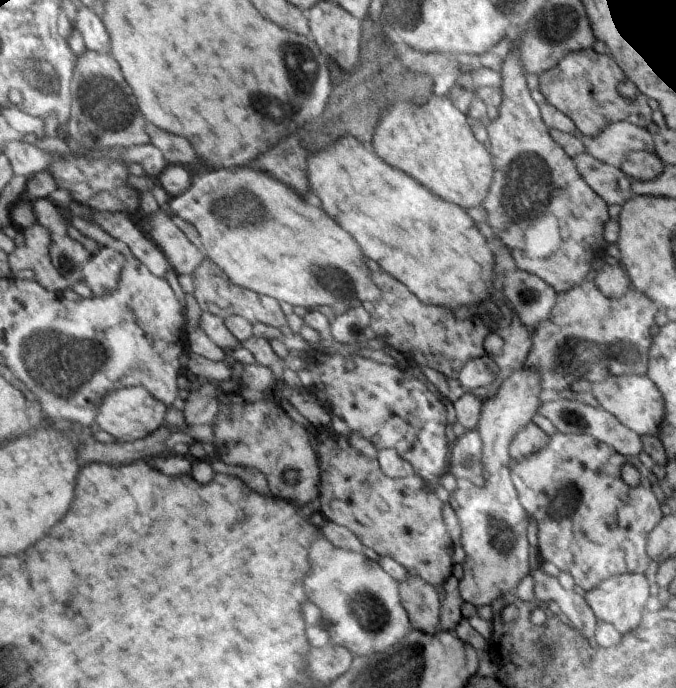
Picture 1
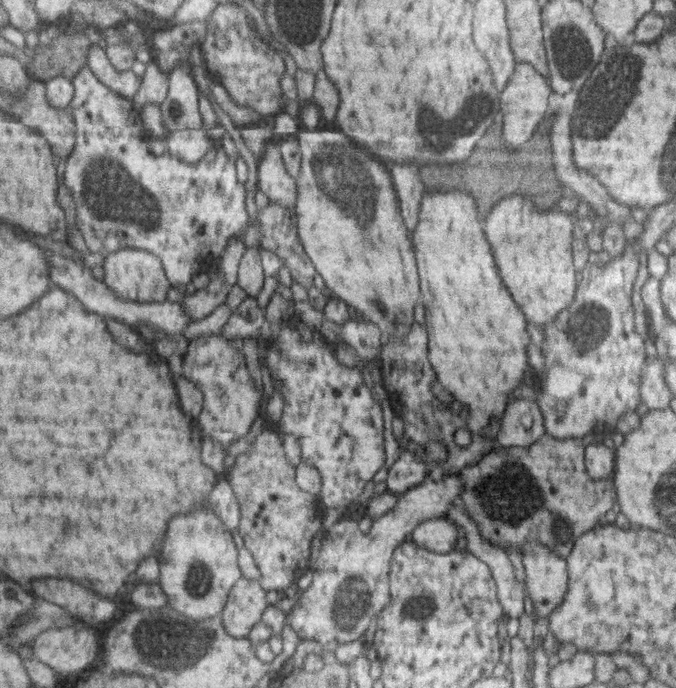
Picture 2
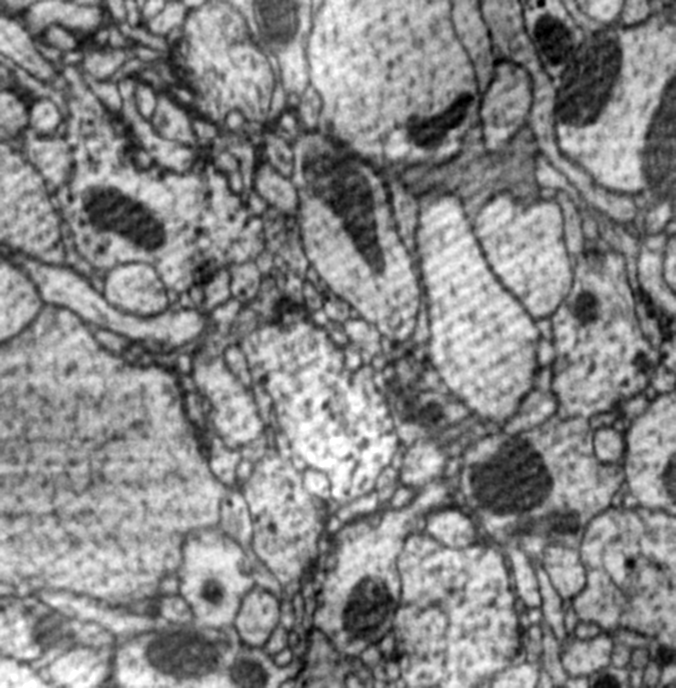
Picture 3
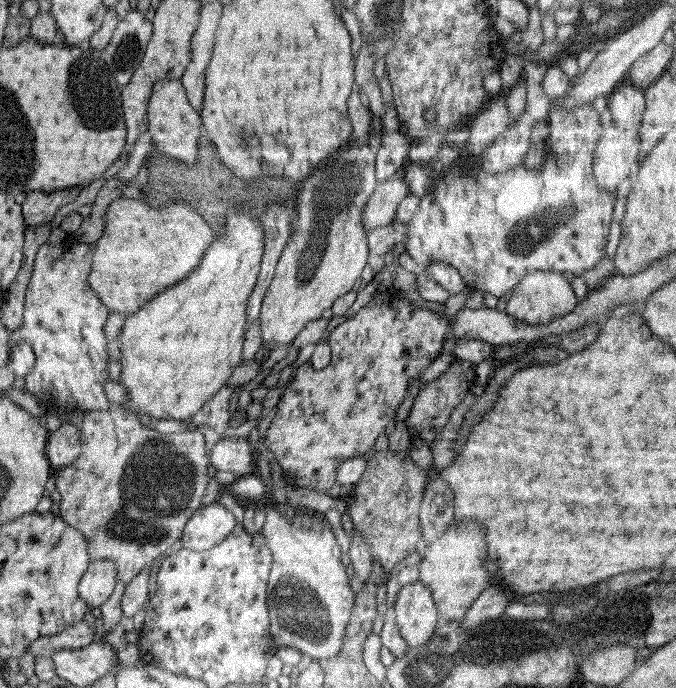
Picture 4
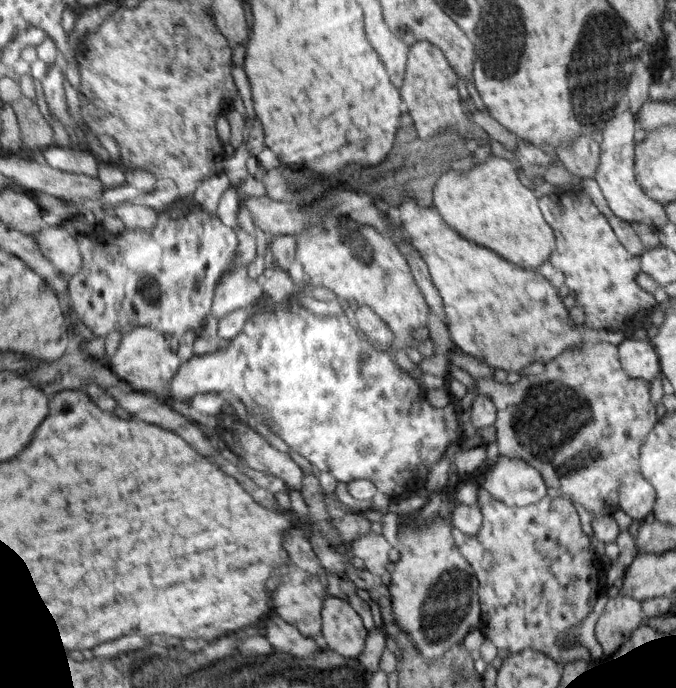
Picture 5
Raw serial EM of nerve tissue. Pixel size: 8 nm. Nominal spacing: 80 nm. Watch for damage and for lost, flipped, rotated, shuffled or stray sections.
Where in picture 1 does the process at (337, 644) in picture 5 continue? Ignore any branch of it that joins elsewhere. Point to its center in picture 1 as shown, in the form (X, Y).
(422, 601)

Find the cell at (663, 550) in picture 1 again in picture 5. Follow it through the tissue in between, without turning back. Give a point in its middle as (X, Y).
(622, 615)

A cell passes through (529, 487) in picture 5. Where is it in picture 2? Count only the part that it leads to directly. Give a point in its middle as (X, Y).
(439, 536)

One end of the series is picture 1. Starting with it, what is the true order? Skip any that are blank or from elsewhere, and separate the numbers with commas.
1, 2, 3, 4, 5

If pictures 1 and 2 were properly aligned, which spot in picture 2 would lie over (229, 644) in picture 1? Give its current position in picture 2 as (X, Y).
(70, 517)

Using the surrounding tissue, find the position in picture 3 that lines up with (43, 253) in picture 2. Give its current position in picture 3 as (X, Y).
(38, 271)

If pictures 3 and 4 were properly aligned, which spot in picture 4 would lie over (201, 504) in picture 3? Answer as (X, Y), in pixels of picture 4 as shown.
(475, 488)

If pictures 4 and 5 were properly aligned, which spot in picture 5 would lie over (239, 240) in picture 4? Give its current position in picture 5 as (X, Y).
(412, 204)

